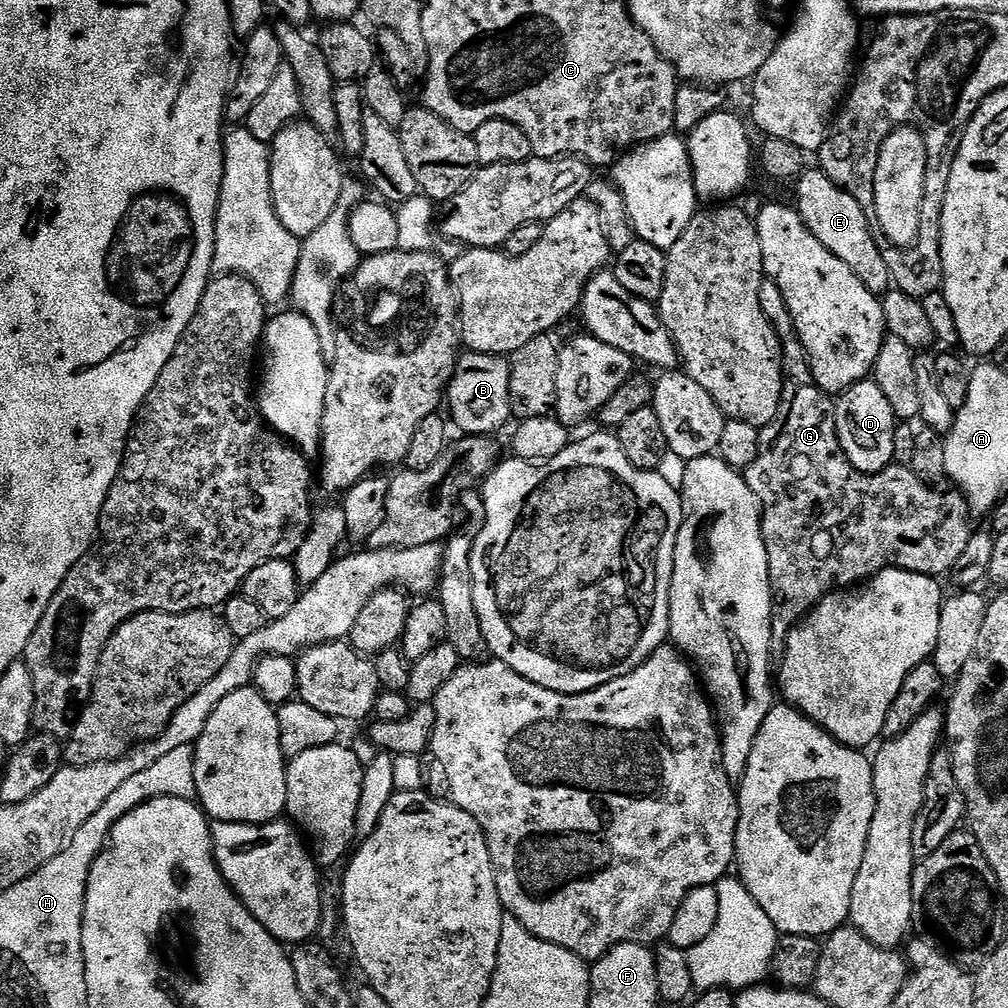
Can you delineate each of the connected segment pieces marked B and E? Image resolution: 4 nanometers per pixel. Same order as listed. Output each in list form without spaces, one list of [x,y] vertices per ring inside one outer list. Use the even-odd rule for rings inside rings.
[[[465,351],[456,361],[456,369],[446,393],[446,408],[452,411],[451,423],[469,436],[496,434],[507,420],[513,419],[510,406],[510,363],[505,357]]]
[[[819,170],[805,171],[795,181],[794,188],[794,207],[814,238],[818,238],[818,242],[822,242],[822,246],[826,246],[830,254],[842,258],[842,262],[846,262],[846,266],[850,266],[850,270],[858,274],[858,278],[873,294],[883,297],[893,287],[894,272],[893,269],[888,269],[888,260],[880,249],[881,241],[874,231],[873,221],[866,218],[862,206],[858,206],[853,196],[846,194],[846,190],[842,190],[827,174]]]

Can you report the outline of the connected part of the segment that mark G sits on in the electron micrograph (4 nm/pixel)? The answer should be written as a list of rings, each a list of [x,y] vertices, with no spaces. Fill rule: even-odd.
[[[788,382],[784,385],[784,393],[778,406],[778,414],[774,422],[770,422],[760,431],[760,449],[758,456],[752,465],[743,469],[742,475],[745,482],[750,486],[750,490],[760,497],[762,509],[762,519],[760,529],[764,535],[764,545],[768,555],[768,569],[770,570],[770,582],[772,583],[772,633],[770,634],[770,654],[774,658],[783,658],[786,654],[786,642],[788,635],[794,625],[803,620],[822,598],[829,596],[831,592],[837,590],[847,590],[871,576],[877,576],[884,568],[905,568],[918,574],[935,576],[937,578],[951,573],[953,566],[962,558],[966,546],[970,542],[974,531],[973,513],[968,507],[967,500],[959,491],[935,492],[935,487],[930,486],[929,481],[920,479],[911,467],[908,466],[889,466],[883,468],[881,472],[859,472],[857,468],[846,458],[846,454],[840,445],[840,439],[836,433],[836,406],[833,397],[815,384],[810,386],[798,386]]]

